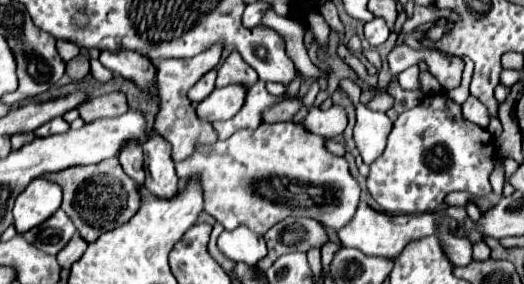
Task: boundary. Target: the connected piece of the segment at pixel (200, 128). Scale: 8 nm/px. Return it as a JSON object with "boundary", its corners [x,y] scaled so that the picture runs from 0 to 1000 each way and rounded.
{"boundary":[[[408,155],[405,169],[397,169],[393,183],[370,197],[370,204],[355,204],[355,211],[309,211],[302,225],[302,303],[305,303],[305,387],[298,401],[298,430],[294,430],[294,458],[305,465],[305,479],[313,479],[324,507],[328,507],[328,556],[332,570],[347,570],[355,556],[363,556],[374,528],[378,507],[408,507],[416,493],[412,458],[405,451],[405,437],[378,423],[366,359],[359,352],[359,317],[405,239],[412,239],[424,211],[424,155]]]}

